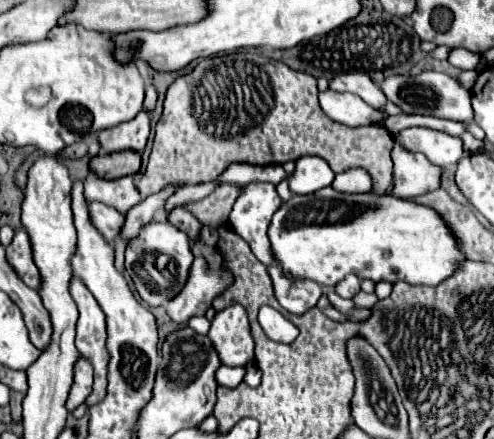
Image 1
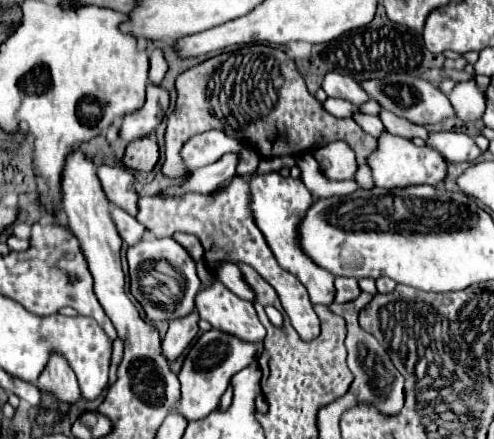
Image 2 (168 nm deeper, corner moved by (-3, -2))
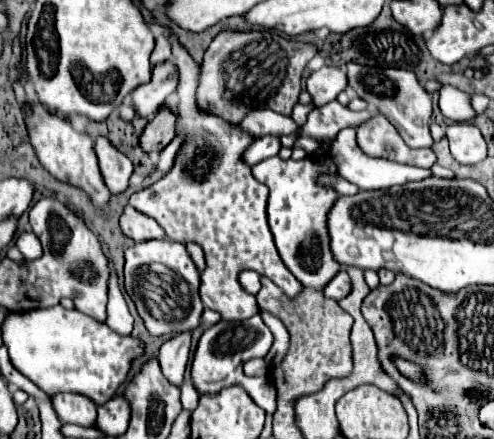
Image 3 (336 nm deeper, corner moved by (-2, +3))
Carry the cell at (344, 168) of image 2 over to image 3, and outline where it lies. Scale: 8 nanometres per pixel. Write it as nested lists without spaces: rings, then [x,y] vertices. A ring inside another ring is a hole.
[[[350,127],[350,129],[342,129],[332,147],[330,147],[330,157],[334,157],[336,165],[338,165],[338,173],[358,185],[360,191],[374,191],[374,189],[390,189],[394,185],[406,185],[410,181],[420,181],[420,179],[426,179],[430,177],[430,171],[428,169],[420,169],[420,167],[410,167],[410,165],[402,165],[402,163],[396,163],[396,161],[390,161],[390,159],[382,159],[382,157],[368,157],[366,153],[362,153],[354,141],[354,135],[356,135],[356,129]]]

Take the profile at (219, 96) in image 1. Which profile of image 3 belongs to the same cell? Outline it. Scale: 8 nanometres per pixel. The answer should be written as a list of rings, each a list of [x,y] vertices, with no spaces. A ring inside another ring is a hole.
[[[220,31],[204,53],[200,67],[198,105],[230,123],[238,123],[248,111],[268,107],[280,115],[292,115],[302,89],[302,71],[318,53],[316,45],[272,35],[268,31]]]

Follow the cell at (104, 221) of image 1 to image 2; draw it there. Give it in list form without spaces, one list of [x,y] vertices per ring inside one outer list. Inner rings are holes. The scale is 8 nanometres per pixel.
[[[111,206],[111,218],[117,226],[119,236],[123,238],[123,242],[127,242],[129,246],[139,242],[141,236],[145,234],[145,226],[141,222],[137,222],[137,218],[129,216],[125,210],[119,210],[117,206]]]

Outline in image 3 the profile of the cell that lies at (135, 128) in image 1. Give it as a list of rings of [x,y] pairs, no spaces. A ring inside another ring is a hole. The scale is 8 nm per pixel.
[[[168,59],[164,63],[154,65],[150,81],[146,85],[140,85],[132,93],[138,115],[144,115],[144,117],[154,115],[164,105],[166,97],[176,91],[176,85],[178,85],[178,69],[174,61]]]

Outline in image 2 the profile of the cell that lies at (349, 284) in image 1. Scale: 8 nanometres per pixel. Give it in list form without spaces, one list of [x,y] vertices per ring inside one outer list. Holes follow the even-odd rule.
[[[339,276],[339,278],[335,278],[335,288],[337,288],[335,302],[351,302],[361,294],[355,278],[341,278]]]

